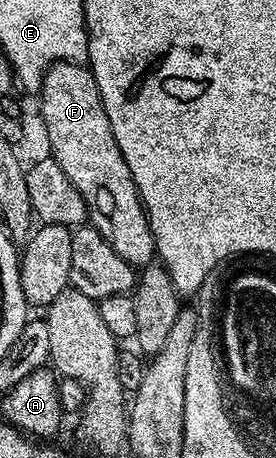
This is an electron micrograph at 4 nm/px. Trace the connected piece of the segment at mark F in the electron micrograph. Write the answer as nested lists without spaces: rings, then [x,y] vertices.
[[[79,62],[54,63],[54,65],[48,67],[48,71],[44,74],[44,82],[40,85],[38,97],[40,97],[40,114],[44,117],[44,130],[48,133],[49,144],[52,145],[52,150],[50,150],[51,157],[55,158],[56,163],[62,168],[62,172],[66,172],[66,176],[72,181],[74,188],[78,188],[82,200],[88,206],[87,221],[95,230],[102,232],[102,236],[108,241],[110,248],[114,248],[114,252],[118,252],[118,256],[122,256],[122,260],[129,262],[133,268],[143,268],[153,265],[154,257],[157,255],[156,241],[152,238],[152,229],[148,223],[148,213],[144,211],[140,193],[134,184],[134,176],[130,176],[130,168],[118,148],[118,140],[114,140],[114,132],[110,128],[110,116],[106,116],[106,108],[102,104],[102,96],[98,92],[98,84],[94,80],[91,69]]]

